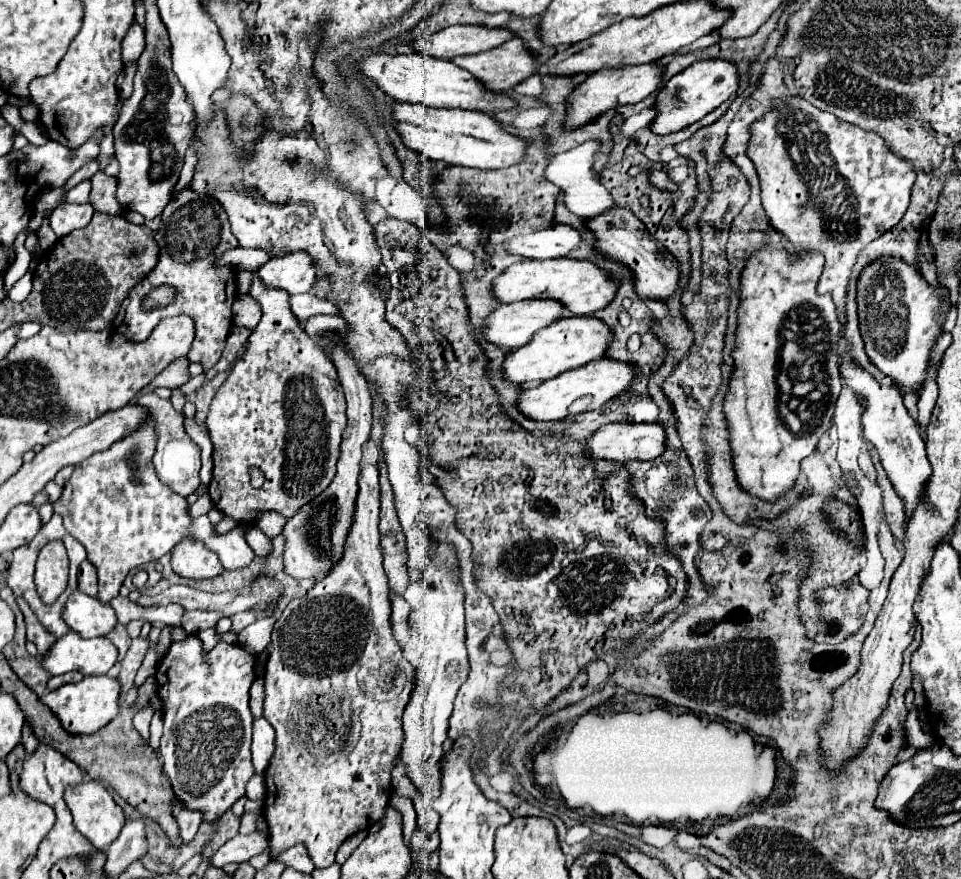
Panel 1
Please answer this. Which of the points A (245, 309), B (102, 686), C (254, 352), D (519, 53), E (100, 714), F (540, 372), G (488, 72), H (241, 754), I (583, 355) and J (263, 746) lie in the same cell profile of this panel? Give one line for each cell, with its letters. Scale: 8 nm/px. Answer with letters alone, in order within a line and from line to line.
A
B E
C
D G
F I
H
J

